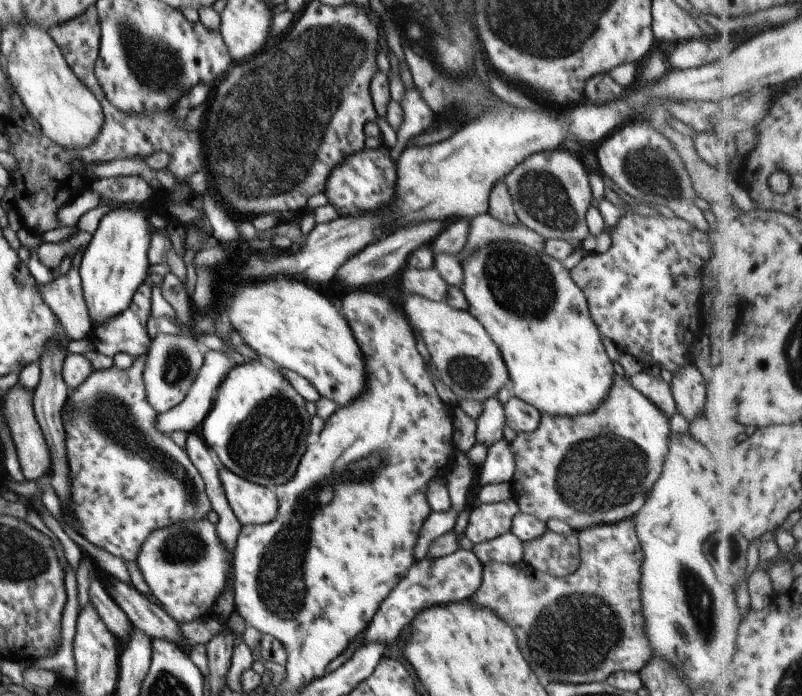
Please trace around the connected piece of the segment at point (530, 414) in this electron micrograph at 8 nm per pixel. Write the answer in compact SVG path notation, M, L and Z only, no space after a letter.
M513 396L504 405L506 424L517 433L534 432L539 426L541 413L532 404Z

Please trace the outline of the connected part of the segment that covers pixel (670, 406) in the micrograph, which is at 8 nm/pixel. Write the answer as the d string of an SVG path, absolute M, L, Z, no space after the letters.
M648 369L629 377L630 384L641 392L650 402L654 402L670 419L677 413L676 403L670 385L660 376L655 377Z

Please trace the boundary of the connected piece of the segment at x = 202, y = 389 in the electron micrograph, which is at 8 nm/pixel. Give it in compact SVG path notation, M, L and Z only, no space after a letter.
M205 350L204 364L200 367L198 376L194 380L194 384L188 390L188 394L184 400L175 406L172 410L165 413L160 413L156 418L156 430L162 434L171 435L176 430L182 430L187 433L195 433L199 431L201 424L204 422L206 416L210 412L214 401L216 400L216 392L228 372L232 370L235 364L230 360L230 356L222 350Z

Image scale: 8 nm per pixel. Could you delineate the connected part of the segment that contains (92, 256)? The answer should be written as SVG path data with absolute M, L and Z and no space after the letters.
M146 201L141 205L116 207L99 221L90 244L83 252L79 270L84 300L93 324L106 324L112 316L128 308L138 287L147 282L150 268L147 255L153 237L149 220L156 211L156 207Z

